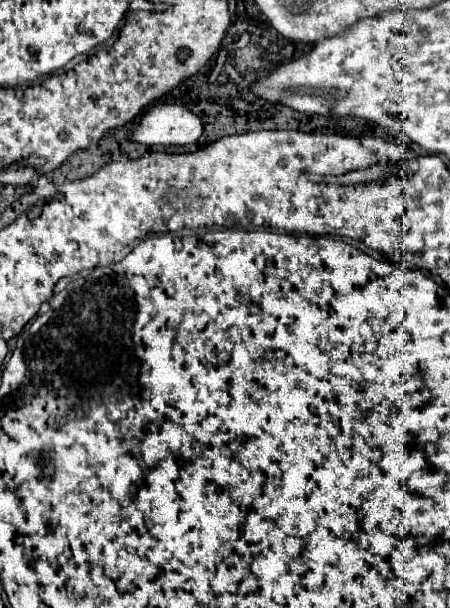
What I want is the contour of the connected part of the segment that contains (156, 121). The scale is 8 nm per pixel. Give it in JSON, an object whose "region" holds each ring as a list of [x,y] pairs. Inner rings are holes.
{"region":[[[156,103],[144,111],[130,141],[142,145],[192,145],[204,127],[198,115],[178,103]]]}

